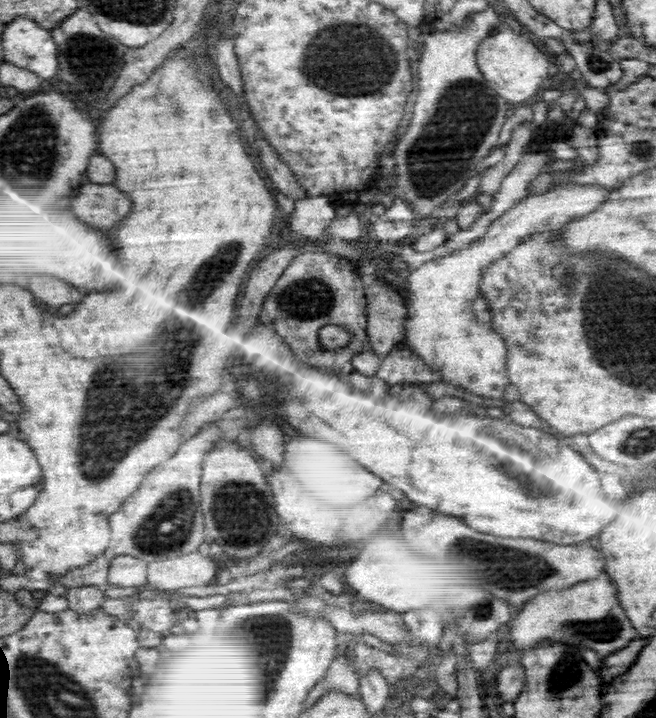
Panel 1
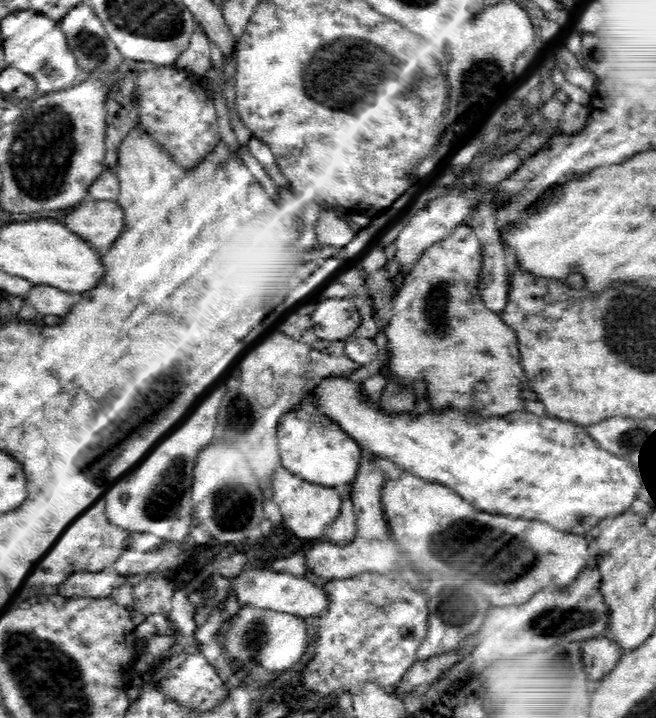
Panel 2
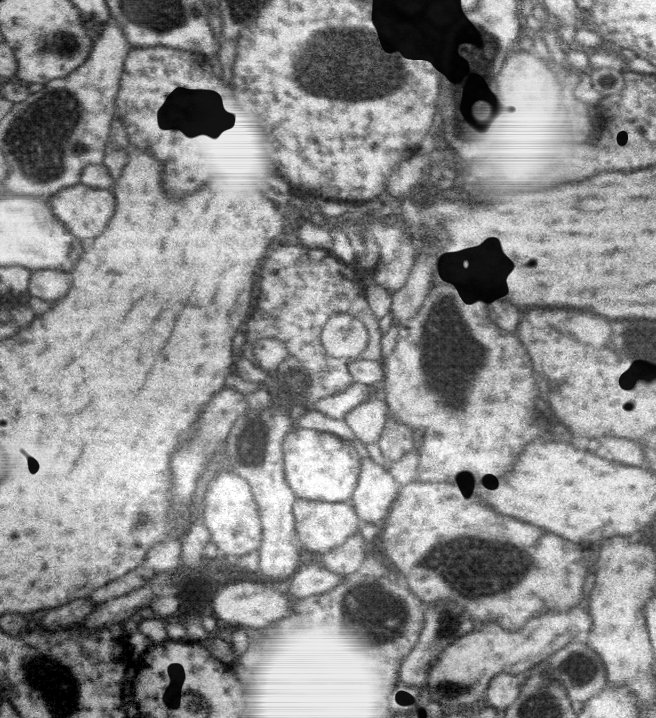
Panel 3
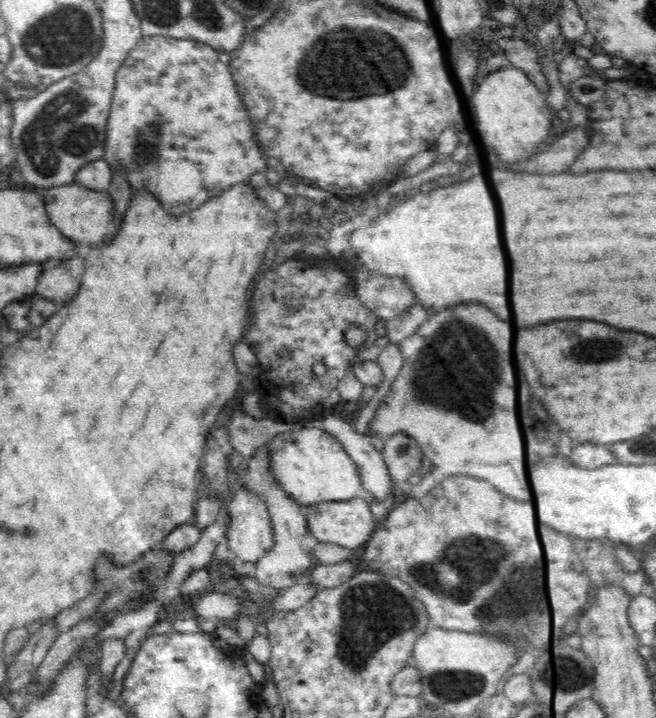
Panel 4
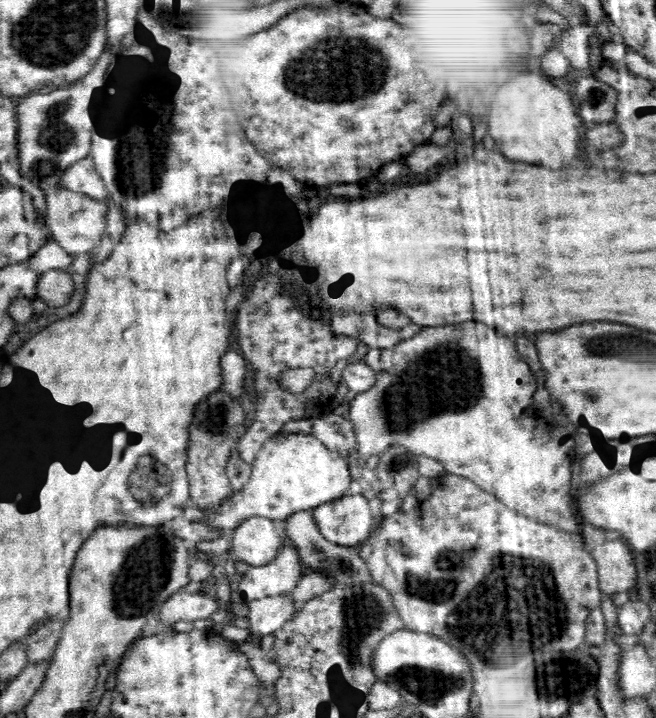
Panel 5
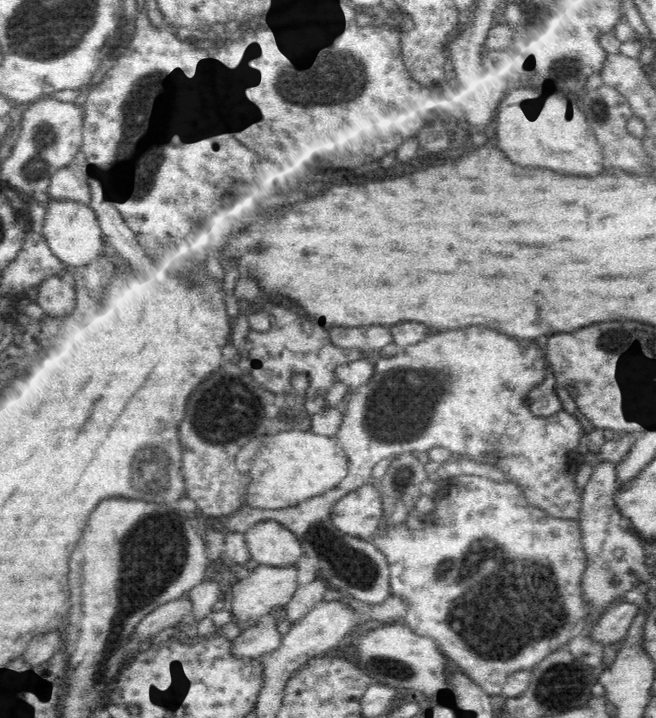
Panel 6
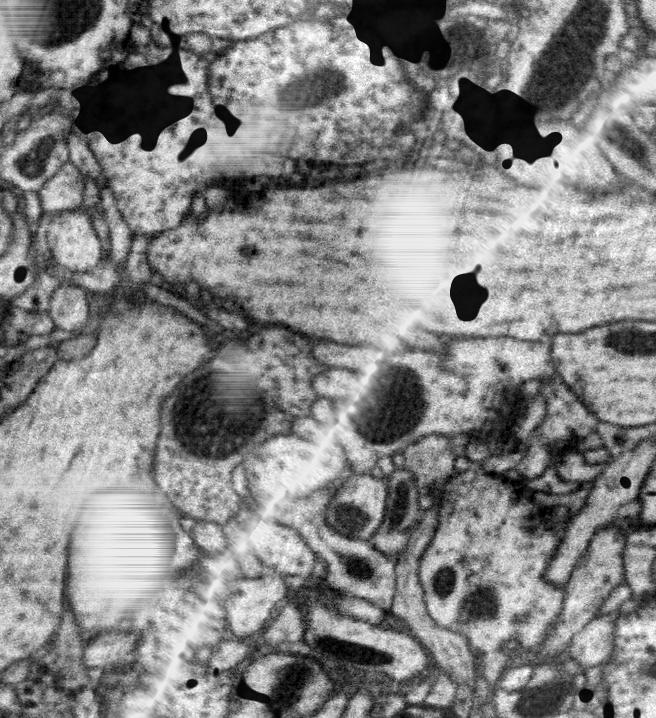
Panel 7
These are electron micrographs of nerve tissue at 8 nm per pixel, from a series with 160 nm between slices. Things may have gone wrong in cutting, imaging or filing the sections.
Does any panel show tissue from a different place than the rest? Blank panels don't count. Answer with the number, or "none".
none

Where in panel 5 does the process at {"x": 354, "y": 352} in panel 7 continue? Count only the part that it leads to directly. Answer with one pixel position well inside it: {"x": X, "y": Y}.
{"x": 370, "y": 332}

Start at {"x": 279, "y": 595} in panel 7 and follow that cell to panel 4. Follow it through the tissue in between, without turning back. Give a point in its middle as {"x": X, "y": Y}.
{"x": 287, "y": 564}

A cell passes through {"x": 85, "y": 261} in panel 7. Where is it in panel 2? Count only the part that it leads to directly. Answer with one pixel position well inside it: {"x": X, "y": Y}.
{"x": 100, "y": 224}

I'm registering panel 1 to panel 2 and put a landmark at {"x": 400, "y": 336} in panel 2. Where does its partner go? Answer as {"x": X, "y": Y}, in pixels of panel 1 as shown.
{"x": 402, "y": 351}

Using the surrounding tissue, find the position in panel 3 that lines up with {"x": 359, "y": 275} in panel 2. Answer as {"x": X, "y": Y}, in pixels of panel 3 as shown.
{"x": 368, "y": 293}

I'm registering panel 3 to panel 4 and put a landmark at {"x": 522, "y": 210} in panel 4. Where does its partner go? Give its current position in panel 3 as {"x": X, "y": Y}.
{"x": 538, "y": 207}

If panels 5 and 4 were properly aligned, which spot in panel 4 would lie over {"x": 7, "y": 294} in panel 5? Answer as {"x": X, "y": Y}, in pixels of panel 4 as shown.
{"x": 11, "y": 293}

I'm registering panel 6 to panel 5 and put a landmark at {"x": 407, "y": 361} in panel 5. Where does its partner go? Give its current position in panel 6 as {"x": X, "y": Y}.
{"x": 413, "y": 357}

